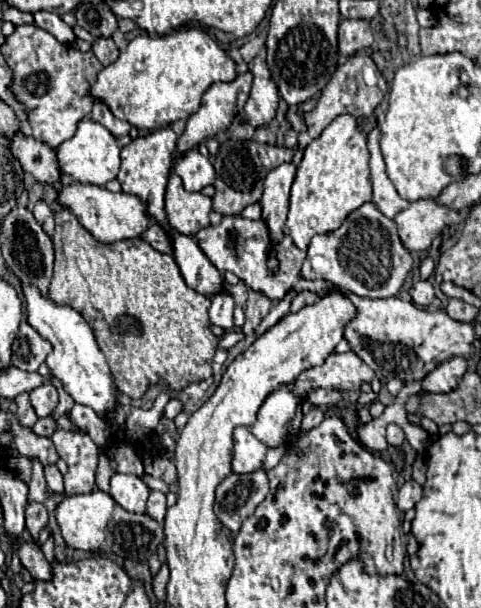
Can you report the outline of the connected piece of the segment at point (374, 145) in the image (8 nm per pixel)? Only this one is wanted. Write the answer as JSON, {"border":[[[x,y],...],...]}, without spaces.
{"border":[[[373,128],[373,132],[369,134],[369,152],[371,152],[373,202],[377,204],[377,208],[379,208],[387,218],[393,218],[397,212],[405,210],[405,208],[409,206],[409,202],[397,194],[395,186],[393,186],[391,180],[387,178],[385,162],[383,162],[381,152],[379,152],[379,130],[377,130],[377,128]]]}

